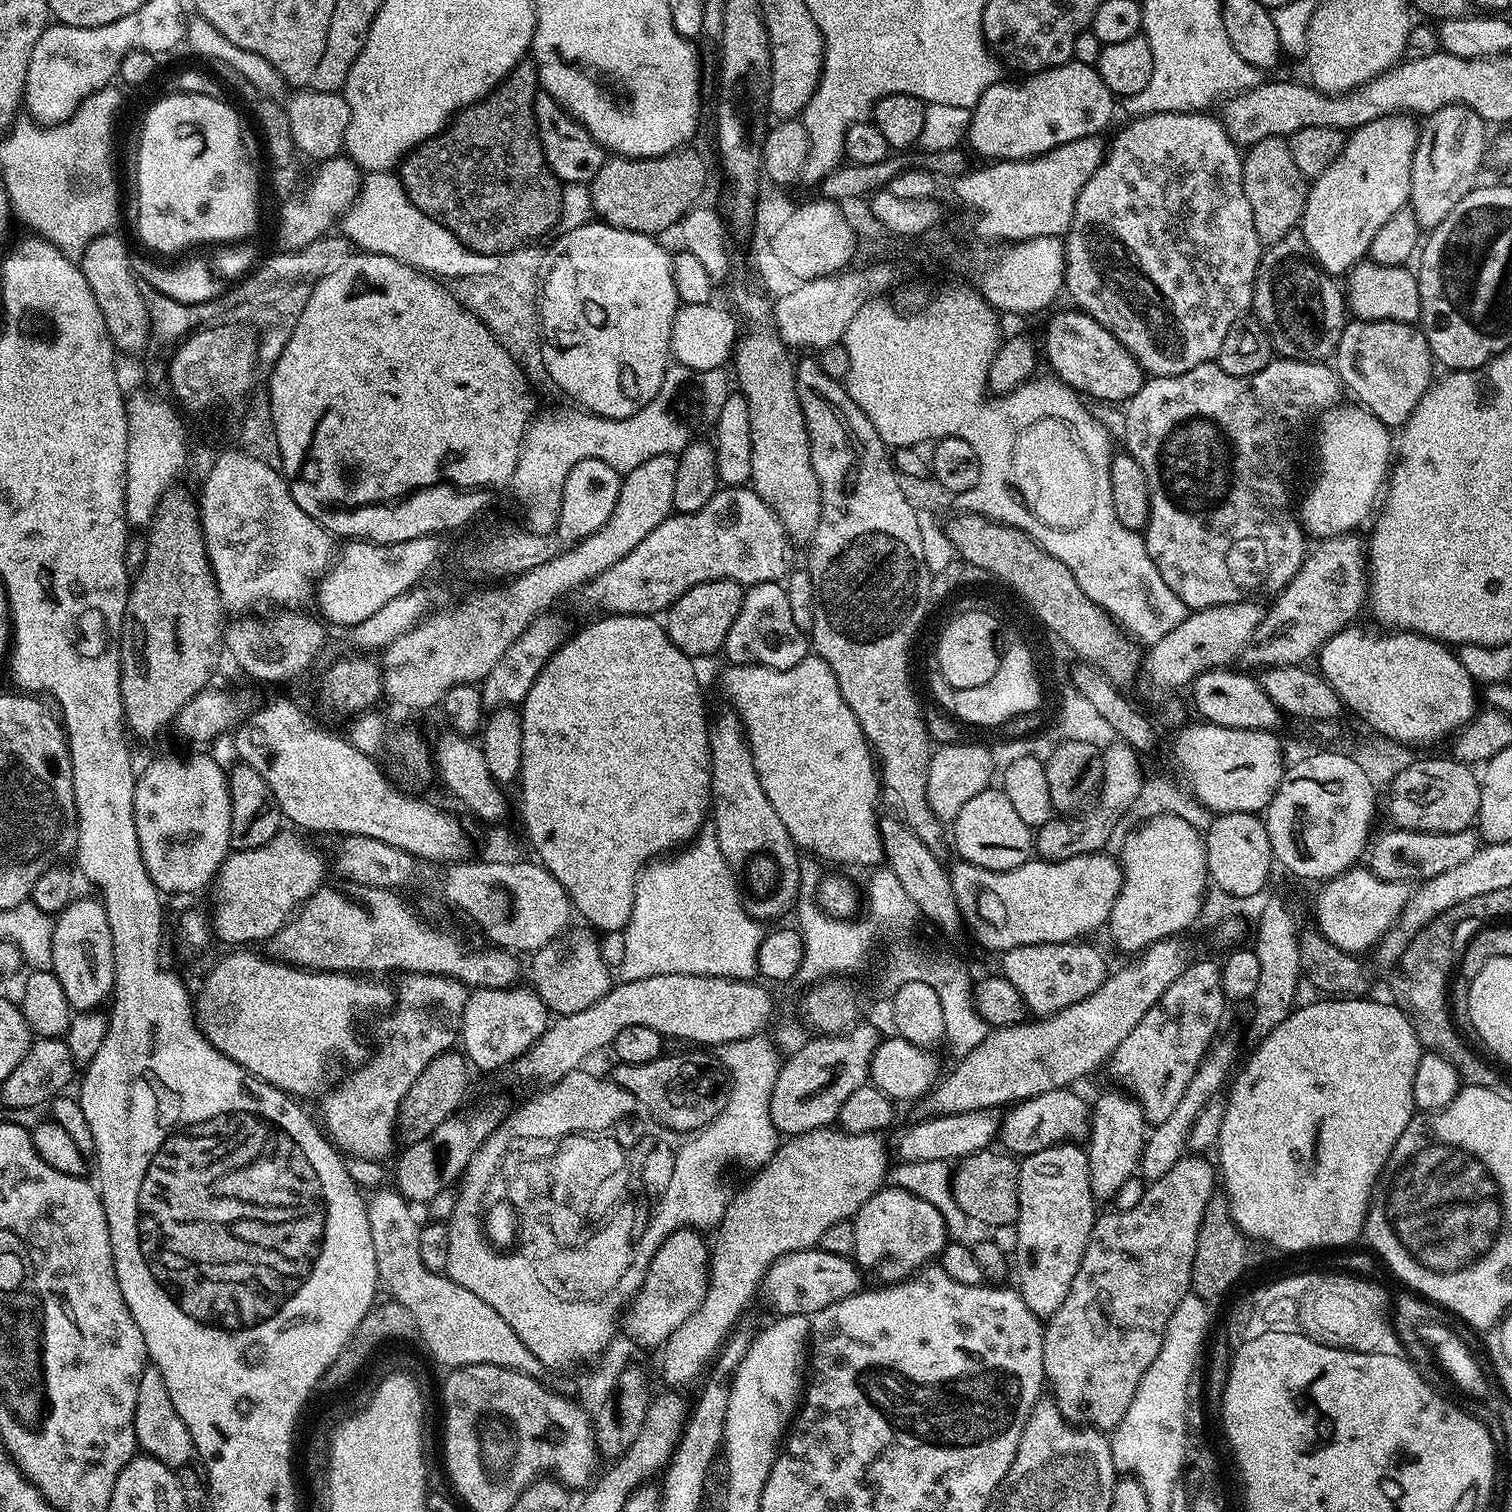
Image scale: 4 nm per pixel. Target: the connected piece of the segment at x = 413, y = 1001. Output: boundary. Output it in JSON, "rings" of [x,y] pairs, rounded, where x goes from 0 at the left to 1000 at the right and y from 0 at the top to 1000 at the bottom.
{"rings":[[[278,643],[265,645],[264,648],[265,651],[261,653],[261,666],[249,680],[249,696],[223,720],[218,719],[211,726],[214,748],[230,766],[251,769],[253,765],[260,764],[259,759],[263,757],[265,730],[269,726],[269,721],[274,718],[274,713],[282,708],[288,698],[302,690],[304,685],[310,657],[306,649]]]}

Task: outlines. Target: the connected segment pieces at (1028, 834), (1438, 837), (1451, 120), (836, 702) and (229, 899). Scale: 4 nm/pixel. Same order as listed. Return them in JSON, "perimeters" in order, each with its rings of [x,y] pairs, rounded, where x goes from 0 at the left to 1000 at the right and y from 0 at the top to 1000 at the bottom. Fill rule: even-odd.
{"perimeters":[[[[654,520],[650,524],[644,525],[632,542],[628,545],[628,556],[632,558],[632,563],[636,569],[651,574],[655,577],[667,577],[676,573],[684,563],[684,550],[676,544],[676,540],[671,536],[668,528],[663,522]]],[[[923,546],[919,548],[919,550],[914,551],[911,556],[909,554],[903,566],[904,573],[909,579],[915,582],[927,583],[945,582],[951,578],[956,578],[956,575],[964,573],[964,570],[970,570],[970,567],[972,567],[978,560],[977,551],[974,549],[954,552],[953,550],[936,550]]],[[[966,69],[952,71],[941,80],[935,99],[935,110],[933,112],[933,137],[940,151],[950,151],[956,144],[956,142],[959,142],[959,139],[962,139],[962,136],[964,136],[964,134],[967,134],[967,131],[970,131],[970,128],[977,124],[976,116],[978,115],[981,106],[983,107],[981,85],[983,80],[974,71]]],[[[535,433],[535,434],[534,434],[534,435],[533,435],[533,436],[532,436],[532,437],[531,437],[531,437],[530,437],[530,438],[528,438],[528,440],[522,440],[522,443],[512,443],[512,442],[511,442],[511,442],[501,442],[501,441],[499,441],[499,440],[498,440],[498,440],[497,440],[497,439],[481,439],[481,440],[481,440],[481,441],[479,441],[479,442],[480,442],[480,443],[479,443],[479,444],[479,444],[479,445],[478,445],[478,446],[477,446],[477,447],[476,447],[476,455],[477,455],[477,456],[478,456],[478,457],[479,457],[479,460],[479,460],[479,462],[480,462],[480,462],[481,462],[481,463],[482,463],[482,464],[483,464],[483,465],[484,465],[484,466],[482,466],[482,466],[483,466],[483,468],[483,468],[483,470],[485,470],[485,471],[486,471],[486,472],[487,472],[487,473],[487,473],[487,474],[489,474],[489,474],[489,474],[489,476],[490,476],[490,477],[491,477],[491,478],[491,478],[491,479],[492,479],[492,485],[493,485],[493,487],[493,487],[493,489],[494,489],[494,491],[495,491],[495,495],[496,495],[496,497],[497,497],[497,497],[497,497],[497,501],[498,501],[498,503],[499,503],[499,509],[499,509],[499,510],[500,510],[500,511],[501,511],[501,512],[501,512],[501,517],[504,517],[504,522],[507,522],[507,528],[509,528],[509,533],[512,533],[512,538],[515,538],[515,541],[517,541],[517,546],[520,546],[520,549],[521,549],[521,550],[521,550],[521,551],[522,551],[522,552],[522,552],[522,554],[523,554],[523,555],[524,555],[524,557],[524,557],[524,558],[526,558],[526,559],[526,559],[526,560],[527,560],[527,562],[529,562],[529,562],[531,562],[531,563],[532,563],[532,561],[532,561],[532,562],[533,562],[533,563],[534,563],[534,563],[538,563],[538,565],[538,565],[538,565],[540,565],[540,566],[543,566],[543,567],[544,567],[544,568],[545,568],[545,569],[548,569],[548,570],[549,570],[549,571],[550,571],[550,571],[569,571],[569,573],[570,573],[570,573],[571,573],[571,574],[574,574],[574,573],[575,573],[575,574],[574,574],[574,575],[576,575],[576,574],[577,574],[577,573],[577,573],[577,573],[579,573],[579,572],[577,572],[577,573],[576,573],[576,571],[579,571],[579,571],[581,571],[581,570],[581,570],[581,571],[583,571],[583,569],[584,569],[584,569],[585,569],[585,558],[584,558],[584,557],[583,557],[583,556],[583,556],[583,556],[582,556],[582,546],[581,546],[581,544],[581,544],[581,539],[580,539],[580,540],[579,540],[579,528],[581,528],[581,528],[581,528],[581,526],[582,526],[582,524],[583,524],[583,524],[583,524],[583,517],[583,517],[583,515],[582,515],[582,512],[581,512],[581,510],[581,510],[581,505],[580,505],[580,503],[579,503],[579,503],[579,503],[579,502],[578,502],[578,498],[577,498],[577,497],[577,497],[577,495],[576,495],[576,495],[575,495],[575,494],[574,494],[574,489],[573,489],[573,488],[572,488],[572,487],[571,487],[571,483],[570,483],[570,483],[569,483],[569,482],[569,482],[569,478],[568,478],[568,478],[567,478],[567,476],[567,476],[567,476],[566,476],[566,475],[565,475],[565,471],[564,471],[564,470],[563,470],[563,470],[562,470],[562,467],[562,467],[562,466],[561,466],[561,465],[560,465],[560,464],[560,464],[560,463],[559,463],[559,462],[558,462],[558,462],[557,462],[557,460],[556,460],[556,459],[556,459],[556,454],[554,454],[554,454],[554,454],[554,451],[553,451],[553,449],[552,449],[552,448],[552,448],[552,446],[551,446],[551,445],[550,445],[550,444],[550,444],[550,443],[549,443],[549,442],[548,442],[548,440],[548,440],[548,438],[546,438],[546,437],[546,437],[546,437],[545,437],[545,436],[544,436],[544,435],[543,435],[543,435],[542,435],[542,434],[540,434],[540,433],[539,433],[539,433]]],[[[187,549],[179,554],[176,560],[151,563],[139,585],[139,591],[143,595],[143,604],[139,606],[139,614],[142,621],[144,619],[147,624],[153,624],[151,626],[164,626],[167,624],[166,622],[179,622],[181,618],[193,608],[198,599],[202,597],[211,587],[215,587],[214,566],[203,555],[206,556],[198,550]]]]}

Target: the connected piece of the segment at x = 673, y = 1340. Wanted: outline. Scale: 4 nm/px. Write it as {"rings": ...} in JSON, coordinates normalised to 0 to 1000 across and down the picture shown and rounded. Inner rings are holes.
{"rings":[[[553,745],[539,746],[535,749],[530,749],[530,751],[519,753],[516,759],[513,760],[513,763],[508,767],[507,769],[502,771],[501,775],[503,776],[501,776],[487,791],[486,789],[486,790],[482,793],[480,800],[479,801],[479,804],[476,806],[476,809],[472,815],[472,817],[474,817],[474,823],[472,822],[470,825],[467,858],[464,858],[464,864],[462,864],[462,866],[459,866],[459,869],[456,869],[456,872],[454,872],[454,874],[451,874],[451,877],[448,877],[448,880],[446,880],[446,882],[443,882],[443,885],[438,890],[438,895],[439,894],[439,913],[442,915],[440,916],[450,917],[447,915],[455,915],[457,913],[460,912],[460,913],[462,913],[464,908],[470,903],[474,894],[478,891],[479,886],[484,883],[485,879],[489,876],[487,875],[489,874],[489,870],[492,868],[492,864],[497,861],[497,856],[499,858],[501,855],[502,855],[503,849],[505,847],[505,843],[508,841],[508,838],[509,838],[515,831],[519,831],[523,828],[530,828],[534,825],[540,825],[544,819],[544,816],[546,816],[546,813],[548,811],[552,811],[552,808],[563,807],[566,804],[566,801],[583,785],[589,774],[589,769],[587,770],[587,762],[585,760],[585,757],[582,753],[583,752],[581,751],[575,749],[573,750],[562,750]]]}

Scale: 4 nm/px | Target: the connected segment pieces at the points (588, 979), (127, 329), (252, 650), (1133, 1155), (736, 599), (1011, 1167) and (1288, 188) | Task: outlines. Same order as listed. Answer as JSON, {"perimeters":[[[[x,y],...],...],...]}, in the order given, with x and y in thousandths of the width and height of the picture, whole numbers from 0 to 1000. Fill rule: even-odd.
{"perimeters":[[[[376,613],[374,618],[371,618],[358,626],[351,633],[351,653],[358,660],[363,670],[374,672],[388,665],[393,665],[405,653],[406,646],[402,644],[402,638],[397,630],[397,624],[392,616],[386,614]]],[[[77,155],[65,156],[52,167],[52,174],[57,187],[60,187],[60,192],[62,192],[65,205],[67,205],[67,210],[70,213],[70,218],[74,222],[75,228],[80,233],[93,233],[95,229],[97,231],[100,223],[99,199],[95,193],[93,194],[93,188],[88,181],[88,173],[85,169],[84,163]]],[[[185,403],[183,406],[183,414],[185,415],[161,415],[159,413],[151,412],[148,419],[150,433],[156,436],[156,439],[167,450],[173,450],[175,452],[187,452],[189,450],[196,450],[209,437],[212,428],[214,426],[215,413],[211,409],[206,410],[200,407],[198,403]]],[[[745,722],[730,722],[721,733],[721,745],[718,752],[720,778],[722,793],[737,794],[738,790],[745,780],[751,778],[754,772],[758,753],[758,741],[753,728]]],[[[471,384],[454,390],[440,405],[440,417],[446,427],[458,435],[476,432],[480,419],[483,419],[483,414],[485,414],[485,409],[488,409],[492,392],[493,390],[484,384]]],[[[661,761],[646,762],[634,768],[629,776],[631,795],[640,803],[641,808],[651,810],[654,807],[656,812],[671,810],[675,800],[675,771],[669,764]]],[[[847,90],[836,91],[827,96],[822,101],[821,105],[821,123],[824,126],[824,132],[827,133],[827,140],[829,142],[829,152],[832,152],[834,162],[848,160],[848,157],[858,153],[858,149],[862,146],[866,120],[861,112],[856,110],[856,102],[853,102],[851,93]]]]}

